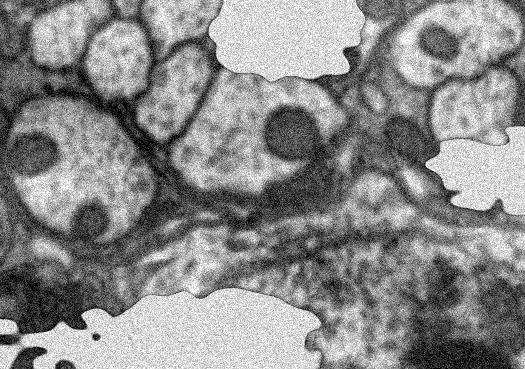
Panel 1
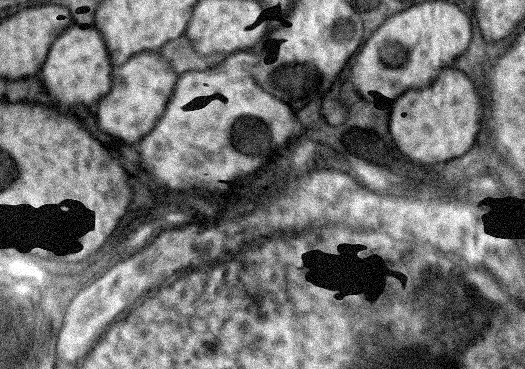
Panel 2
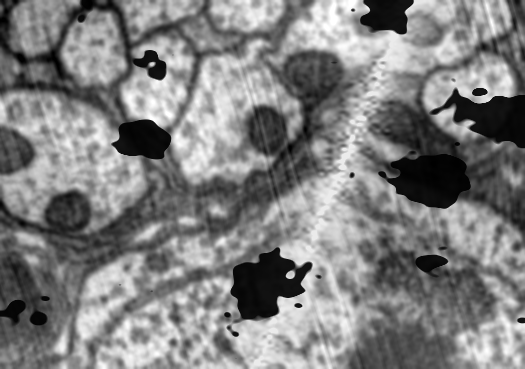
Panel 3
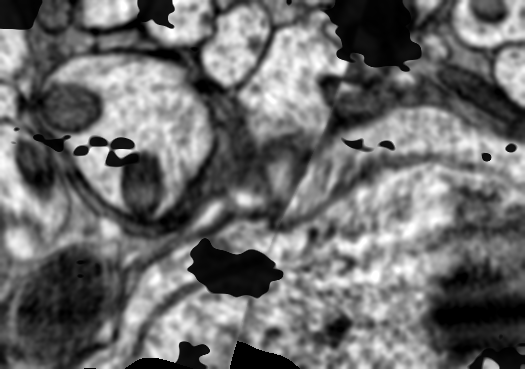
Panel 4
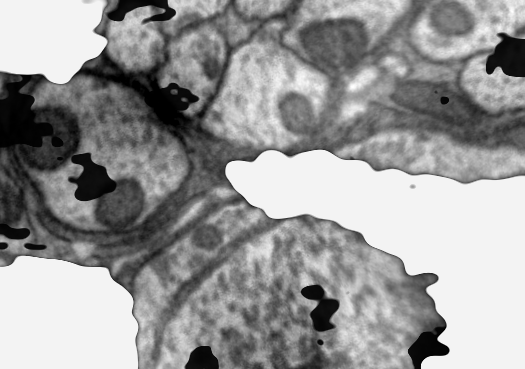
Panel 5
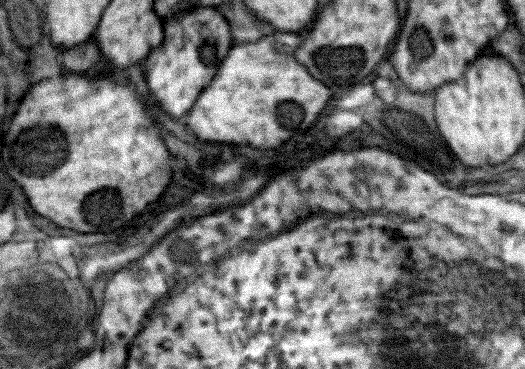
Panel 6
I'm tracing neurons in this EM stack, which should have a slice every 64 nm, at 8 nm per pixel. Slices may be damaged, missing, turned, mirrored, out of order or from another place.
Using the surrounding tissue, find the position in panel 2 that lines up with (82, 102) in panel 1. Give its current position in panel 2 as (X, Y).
(39, 111)

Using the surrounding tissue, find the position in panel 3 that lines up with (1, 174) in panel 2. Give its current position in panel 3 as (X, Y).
(12, 158)

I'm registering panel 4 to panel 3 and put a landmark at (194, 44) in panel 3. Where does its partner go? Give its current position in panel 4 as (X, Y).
(270, 17)

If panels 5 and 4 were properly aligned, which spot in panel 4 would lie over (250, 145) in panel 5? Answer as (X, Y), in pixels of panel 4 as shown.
(290, 119)

